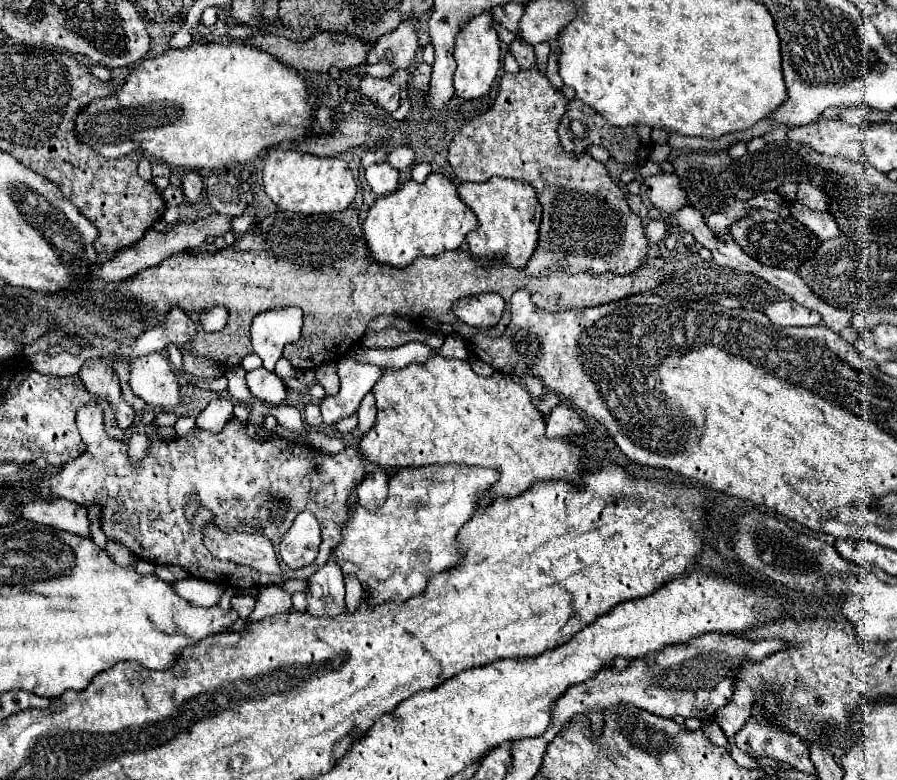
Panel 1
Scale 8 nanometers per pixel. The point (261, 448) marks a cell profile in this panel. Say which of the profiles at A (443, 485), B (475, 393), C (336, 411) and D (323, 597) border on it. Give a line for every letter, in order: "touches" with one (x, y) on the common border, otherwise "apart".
A: touches (342, 531)
B: touches (361, 453)
C: apart
D: touches (319, 567)

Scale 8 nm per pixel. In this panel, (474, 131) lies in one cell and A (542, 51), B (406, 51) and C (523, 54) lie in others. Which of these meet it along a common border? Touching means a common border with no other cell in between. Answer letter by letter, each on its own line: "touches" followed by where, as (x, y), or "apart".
A: touches (539, 67)
B: apart
C: touches (529, 68)

